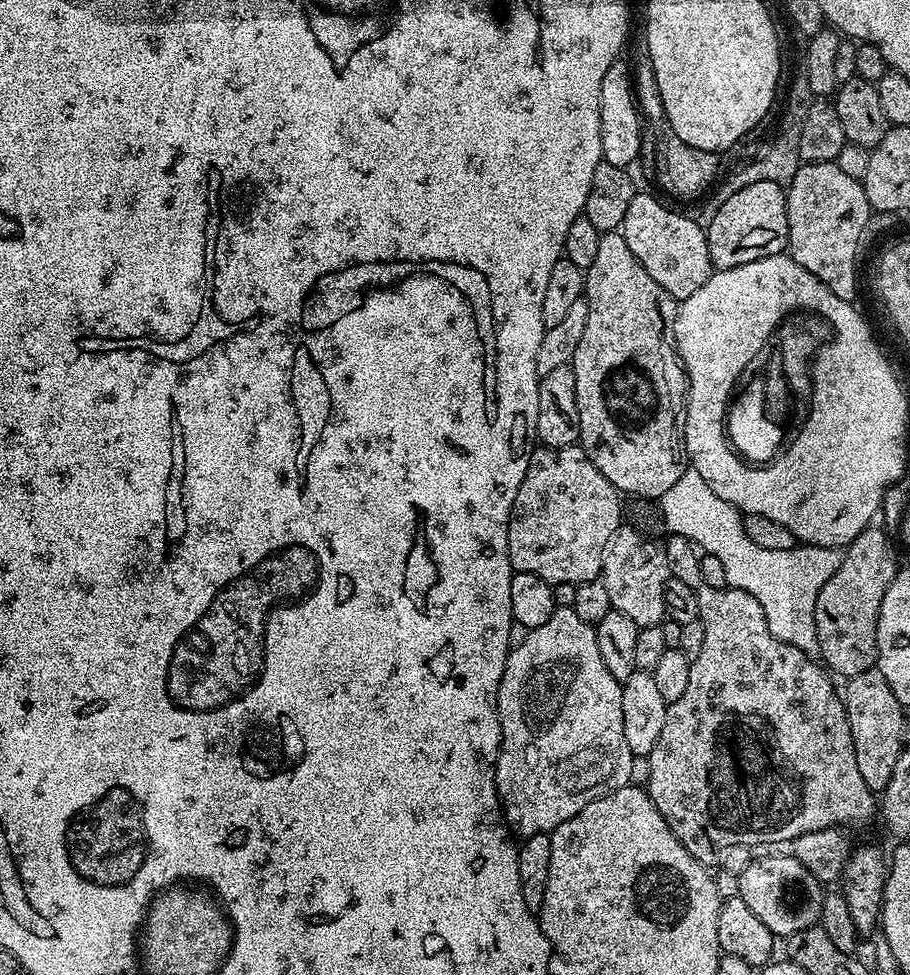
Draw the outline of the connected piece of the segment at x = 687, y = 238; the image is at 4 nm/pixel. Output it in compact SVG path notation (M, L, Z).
M637 194L626 210L622 229L630 250L646 266L650 278L658 282L672 295L672 299L683 302L705 284L710 275L708 262L708 241L703 227L700 228L688 216L679 216L663 208L652 196Z

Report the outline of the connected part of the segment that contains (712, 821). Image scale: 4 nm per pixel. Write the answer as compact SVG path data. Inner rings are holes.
M669 535L667 539L668 545L662 548L662 556L666 561L667 571L670 573L671 579L681 580L695 586L698 610L700 611L698 619L706 626L706 635L698 658L691 660L690 679L686 685L686 691L683 692L682 698L678 698L672 704L669 704L666 710L666 722L662 722L662 734L658 734L658 742L654 742L654 750L650 750L646 757L646 763L648 763L646 791L656 804L656 809L664 817L671 817L672 804L681 800L684 804L677 806L677 818L684 820L689 816L690 819L697 820L704 827L709 842L720 848L734 846L735 844L757 846L756 844L762 843L764 840L764 808L776 808L776 817L773 818L772 824L778 831L788 832L787 834L813 832L823 828L845 826L844 824L852 824L855 820L870 819L871 816L874 816L874 793L868 789L866 782L862 782L862 774L858 770L858 758L854 758L854 746L850 738L850 726L846 718L844 701L838 695L837 689L836 692L832 689L832 684L828 681L829 673L815 659L812 661L813 657L809 653L804 652L801 648L795 648L792 644L787 644L785 640L779 640L772 633L758 598L754 598L749 592L744 592L741 588L731 586L715 588L714 586L701 584L700 565L697 557L695 555L692 557L694 548L686 537Z

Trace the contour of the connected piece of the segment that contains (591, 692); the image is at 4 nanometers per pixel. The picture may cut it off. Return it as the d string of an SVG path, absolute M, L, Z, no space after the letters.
M557 608L550 614L550 618L546 618L546 622L542 622L542 626L529 631L526 642L522 642L522 646L509 651L508 661L500 679L500 690L496 694L496 712L500 716L500 753L496 759L496 795L502 801L503 819L517 837L527 838L539 832L551 833L559 824L573 820L587 804L610 795L627 781L624 779L632 768L634 757L626 746L622 726L622 684L614 678L614 674L610 674L610 670L606 670L606 662L602 662L602 654L598 654L595 627L582 622L582 618L578 618L573 608Z

